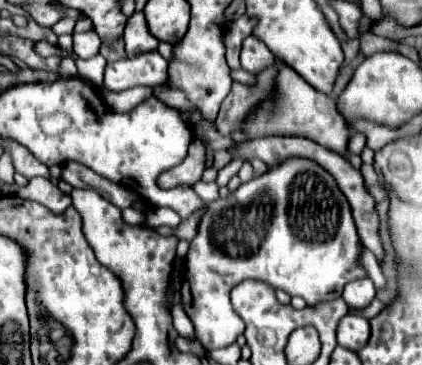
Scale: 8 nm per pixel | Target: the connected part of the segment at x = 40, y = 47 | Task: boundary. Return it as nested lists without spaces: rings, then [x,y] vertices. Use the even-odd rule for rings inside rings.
[[[35,42],[35,52],[39,56],[51,56],[51,54],[59,54],[59,56],[67,56],[67,52],[63,52],[59,46],[53,46],[49,42]]]

